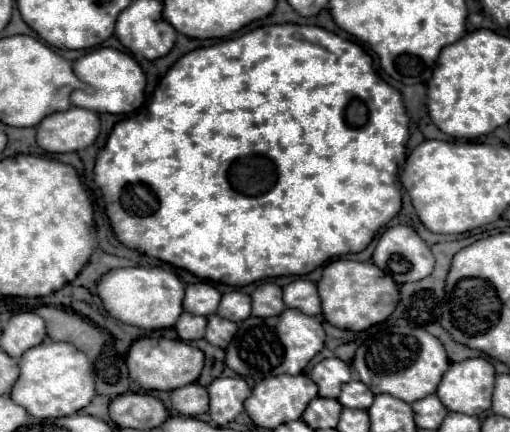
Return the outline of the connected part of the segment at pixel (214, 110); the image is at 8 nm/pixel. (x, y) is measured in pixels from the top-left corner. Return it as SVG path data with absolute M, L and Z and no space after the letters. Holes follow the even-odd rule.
M268 25L252 29L236 39L222 41L214 47L196 49L182 55L161 79L154 91L152 101L138 111L136 115L122 119L114 125L108 137L108 143L96 157L94 181L100 187L106 204L108 219L120 243L173 267L190 271L192 275L224 285L244 287L248 283L282 277L282 275L308 275L330 257L340 257L346 253L358 253L368 247L374 233L384 227L402 207L400 189L396 185L400 163L406 159L406 142L408 141L408 115L402 103L398 89L382 81L372 69L372 57L366 49L350 39L326 31L322 27L310 25ZM300 149L320 149L320 153L300 153ZM132 183L144 183L150 189L156 189L158 209L151 215L129 215L120 203L120 196Z

